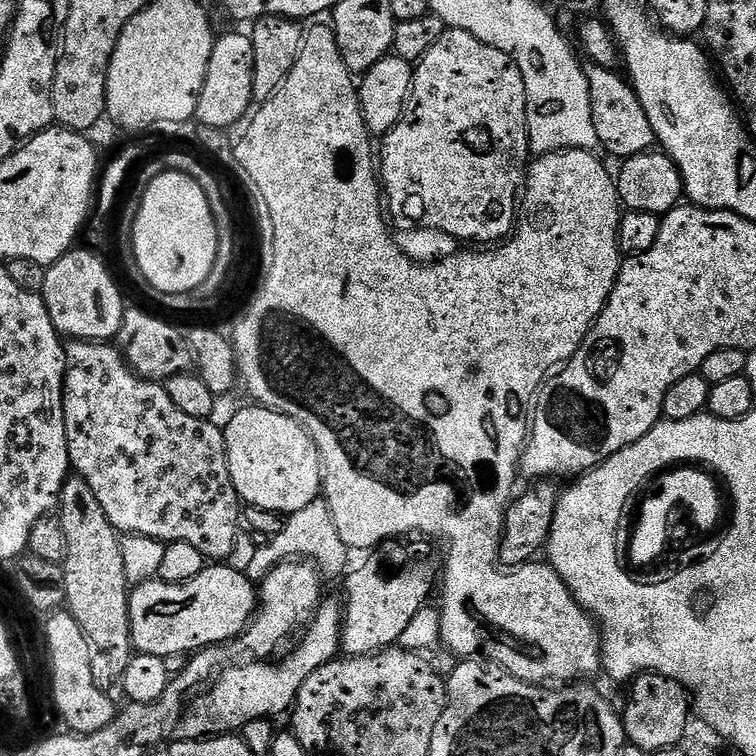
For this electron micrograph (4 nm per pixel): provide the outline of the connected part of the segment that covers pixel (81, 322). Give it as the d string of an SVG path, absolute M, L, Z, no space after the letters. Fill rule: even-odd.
M91 250L83 251L68 252L58 258L58 262L47 265L43 273L45 286L42 295L46 310L50 310L50 322L54 322L56 331L64 338L115 341L124 321L126 301L115 278L100 261L101 257Z

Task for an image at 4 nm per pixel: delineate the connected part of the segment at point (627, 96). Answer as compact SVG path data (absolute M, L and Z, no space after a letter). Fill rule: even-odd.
M593 63L585 67L584 73L590 86L590 110L600 148L619 158L653 151L656 144L654 126L650 126L650 118L646 118L646 110L642 110L642 102L638 102L638 94L631 83L619 71Z

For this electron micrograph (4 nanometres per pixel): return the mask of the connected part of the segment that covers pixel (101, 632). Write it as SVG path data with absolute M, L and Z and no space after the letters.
M72 474L64 484L60 495L58 515L62 522L62 530L66 530L66 558L63 562L64 577L66 578L66 590L64 598L67 611L76 619L78 626L82 626L84 633L88 635L88 642L97 653L104 655L104 660L116 671L123 674L126 666L134 655L132 646L132 627L130 626L130 610L128 609L128 597L130 585L126 578L126 566L124 564L125 545L120 545L121 533L106 518L106 510L102 510L98 497L90 488L90 482L86 478Z

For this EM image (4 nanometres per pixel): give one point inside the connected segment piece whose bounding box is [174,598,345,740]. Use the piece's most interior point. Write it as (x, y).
(242, 693)

